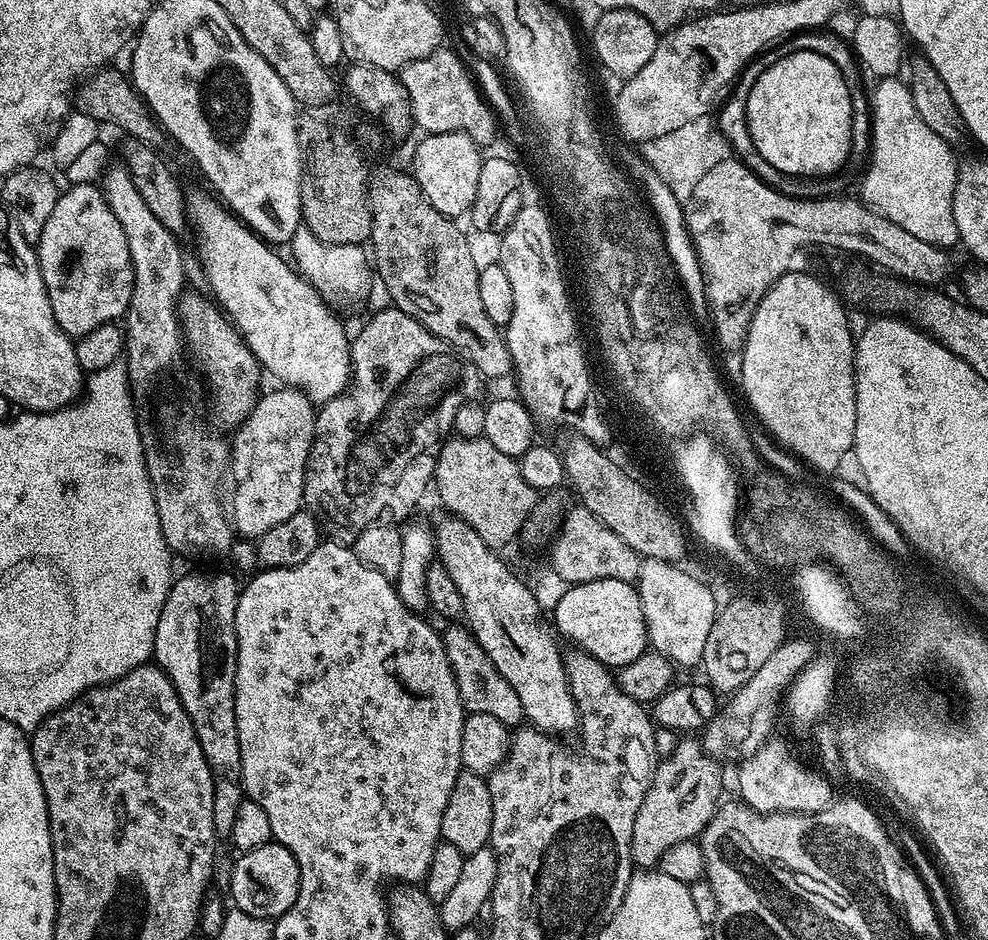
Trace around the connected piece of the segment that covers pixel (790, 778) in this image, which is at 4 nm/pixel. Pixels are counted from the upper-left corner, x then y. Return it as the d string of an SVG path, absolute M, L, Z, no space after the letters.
M777 738L764 743L752 756L739 763L738 790L741 801L760 813L820 813L834 802L832 788L822 776L812 774Z

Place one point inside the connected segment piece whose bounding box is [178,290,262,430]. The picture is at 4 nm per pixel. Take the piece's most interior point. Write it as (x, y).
(212, 339)

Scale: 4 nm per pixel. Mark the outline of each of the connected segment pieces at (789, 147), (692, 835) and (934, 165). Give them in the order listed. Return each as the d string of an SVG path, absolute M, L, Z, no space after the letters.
M798 51L792 52L788 56L781 56L780 60L768 66L761 74L750 94L746 97L746 106L744 107L744 119L748 122L748 135L752 140L752 148L757 151L776 171L784 176L828 176L831 172L836 172L848 158L853 155L851 144L851 122L852 107L850 106L850 90L846 90L846 78L838 70L838 66L830 58L822 54L813 52Z
M692 738L677 739L674 752L657 763L646 798L642 798L638 818L634 818L630 850L637 869L655 869L670 846L696 840L722 803L720 791L724 788L724 776L720 773L721 761L708 756L699 739L688 739Z
M880 78L875 81L876 89L873 87L870 92L871 105L871 145L870 157L872 161L868 164L868 173L864 176L864 194L862 200L870 208L880 212L891 222L896 222L898 226L902 226L907 233L914 234L924 242L936 244L937 247L943 249L951 249L959 241L958 226L954 222L954 210L952 209L952 199L954 198L954 186L956 185L956 169L958 167L957 153L946 142L942 142L942 138L938 138L938 134L934 134L934 130L930 130L930 126L926 126L926 122L922 122L922 118L918 118L918 110L914 110L914 98L910 94L907 83L900 78Z

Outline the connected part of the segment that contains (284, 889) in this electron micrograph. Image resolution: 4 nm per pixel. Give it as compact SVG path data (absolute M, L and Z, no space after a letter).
M269 842L258 846L258 850L250 850L239 857L240 861L232 868L232 901L237 908L246 914L254 914L254 918L275 921L298 898L300 889L300 867L280 844Z

